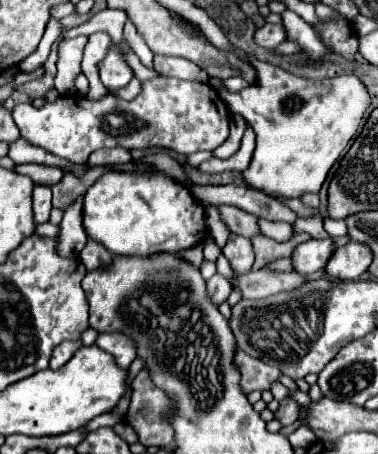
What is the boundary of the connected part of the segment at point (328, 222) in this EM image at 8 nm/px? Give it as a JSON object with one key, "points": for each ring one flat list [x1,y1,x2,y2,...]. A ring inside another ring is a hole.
{"points":[[327,217,323,221,323,226,327,233,331,236,347,235,345,220,335,220]]}

